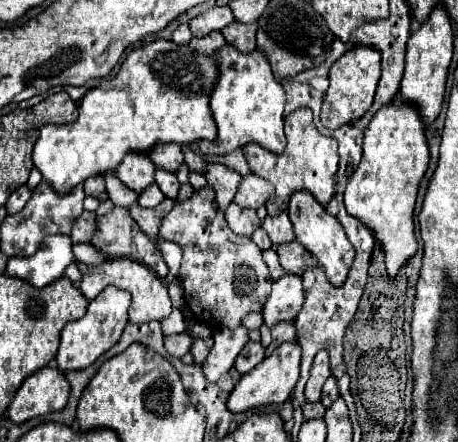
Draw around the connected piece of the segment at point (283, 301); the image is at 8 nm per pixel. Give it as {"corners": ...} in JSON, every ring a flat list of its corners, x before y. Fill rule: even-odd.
{"corners":[[283,275,281,279,273,281,273,291,269,293,261,315,263,323,271,329,279,321,291,321,299,313,305,299,305,291,301,285,301,277,297,275]]}

